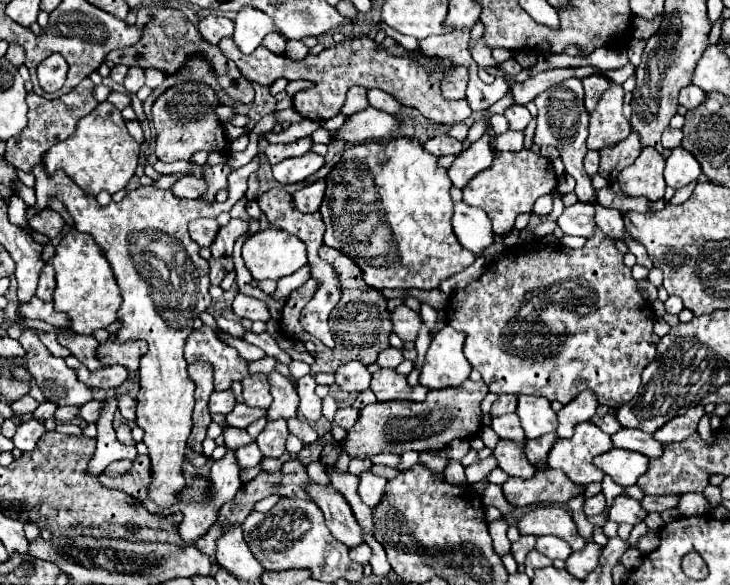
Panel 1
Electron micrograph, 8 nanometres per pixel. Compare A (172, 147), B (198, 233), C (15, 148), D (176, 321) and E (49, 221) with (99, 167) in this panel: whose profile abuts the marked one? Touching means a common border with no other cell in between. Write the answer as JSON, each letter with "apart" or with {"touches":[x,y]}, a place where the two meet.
{"A":"apart","B":"apart","C":{"touches":[72,133]},"D":{"touches":[69,177]},"E":"apart"}

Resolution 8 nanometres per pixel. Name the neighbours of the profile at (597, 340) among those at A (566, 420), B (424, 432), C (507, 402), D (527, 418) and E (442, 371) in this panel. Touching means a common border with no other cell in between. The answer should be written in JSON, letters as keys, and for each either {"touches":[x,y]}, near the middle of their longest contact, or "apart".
{"A":{"touches":[581,392]},"B":{"touches":[485,384]},"C":{"touches":[507,393]},"D":{"touches":[536,394]},"E":{"touches":[463,343]}}

